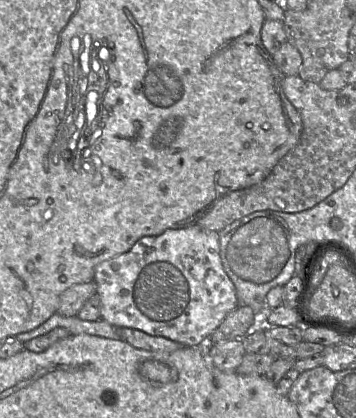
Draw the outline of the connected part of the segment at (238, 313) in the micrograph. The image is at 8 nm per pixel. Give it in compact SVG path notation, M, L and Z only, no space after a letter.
M238 305L210 335L212 343L239 339L254 329L254 312L251 307Z

